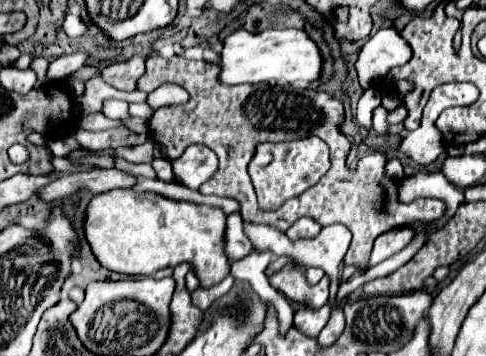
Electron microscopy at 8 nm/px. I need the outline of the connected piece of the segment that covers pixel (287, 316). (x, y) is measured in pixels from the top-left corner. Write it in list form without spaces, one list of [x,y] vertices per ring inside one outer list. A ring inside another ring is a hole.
[[[261,252],[261,254],[251,254],[247,258],[241,258],[237,262],[231,264],[231,276],[237,280],[245,280],[251,284],[251,288],[261,296],[261,300],[271,302],[277,308],[279,314],[279,322],[283,328],[287,328],[289,324],[293,324],[293,308],[287,302],[287,298],[275,290],[269,280],[265,278],[263,270],[267,268],[267,264],[273,260],[271,252]]]

